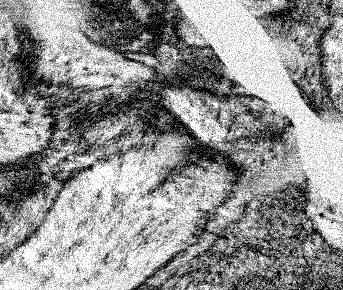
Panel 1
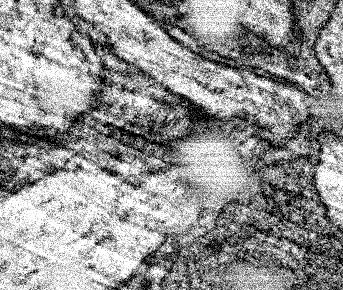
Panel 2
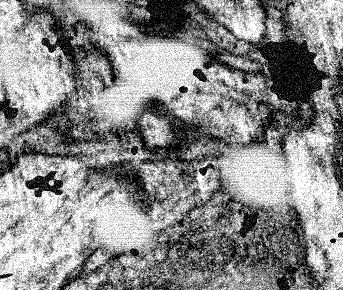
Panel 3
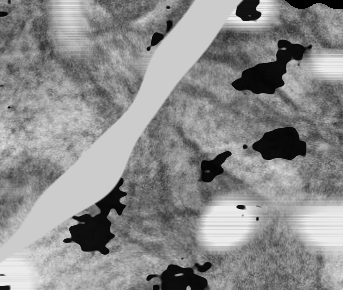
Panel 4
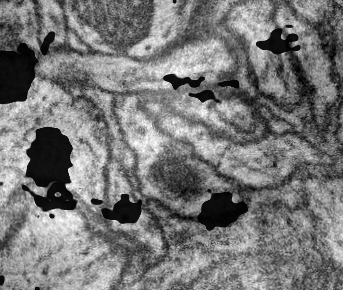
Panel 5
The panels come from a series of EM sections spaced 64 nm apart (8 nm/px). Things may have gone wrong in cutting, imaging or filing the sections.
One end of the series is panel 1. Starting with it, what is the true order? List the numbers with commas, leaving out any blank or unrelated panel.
1, 2, 3, 4, 5

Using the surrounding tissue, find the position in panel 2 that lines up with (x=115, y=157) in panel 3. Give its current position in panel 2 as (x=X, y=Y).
(x=152, y=175)

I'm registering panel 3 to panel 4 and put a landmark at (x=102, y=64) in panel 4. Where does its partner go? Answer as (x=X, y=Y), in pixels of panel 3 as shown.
(x=83, y=32)

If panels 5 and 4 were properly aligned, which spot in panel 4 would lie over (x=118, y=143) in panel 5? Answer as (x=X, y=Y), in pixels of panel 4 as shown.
(x=146, y=157)

